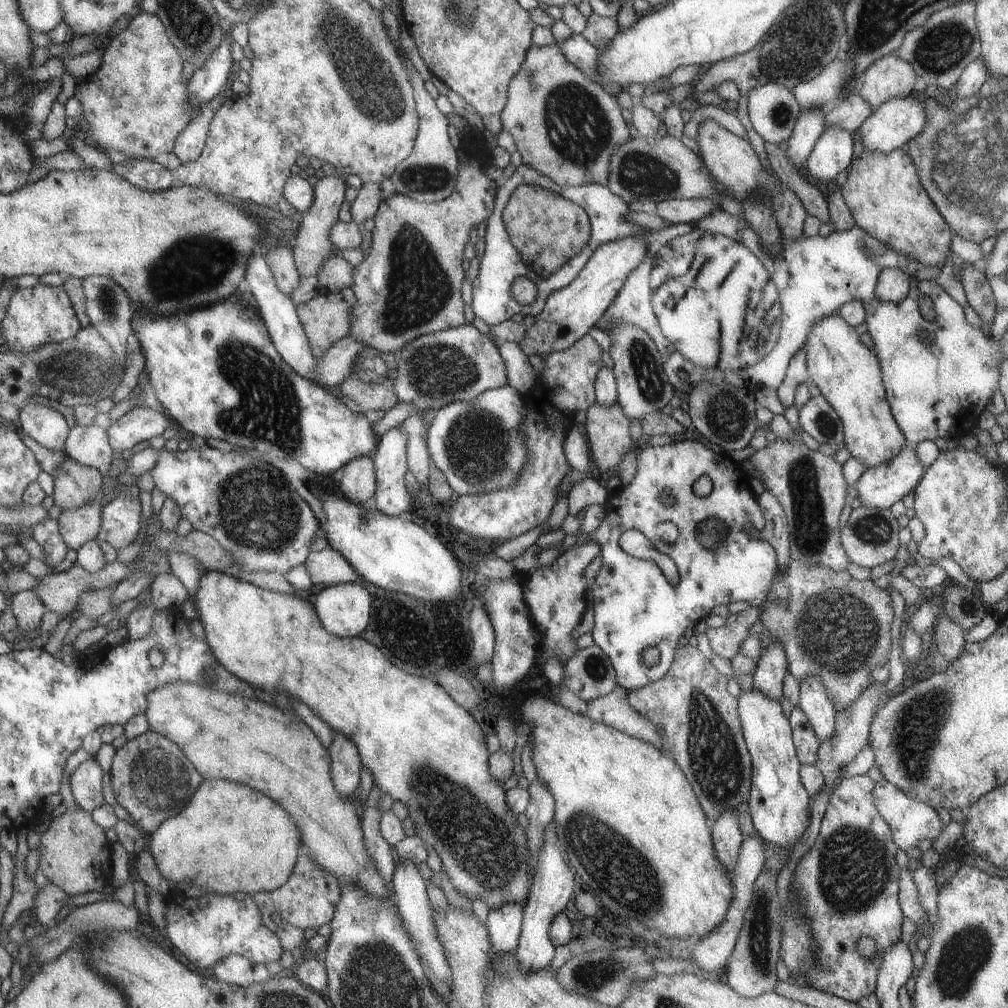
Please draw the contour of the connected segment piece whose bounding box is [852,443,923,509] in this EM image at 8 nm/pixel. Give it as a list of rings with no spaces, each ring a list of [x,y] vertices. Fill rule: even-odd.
[[[906,444],[903,449],[891,460],[882,465],[868,467],[865,473],[852,486],[855,504],[867,507],[890,509],[893,504],[907,495],[919,484],[922,476],[923,464],[913,444]]]

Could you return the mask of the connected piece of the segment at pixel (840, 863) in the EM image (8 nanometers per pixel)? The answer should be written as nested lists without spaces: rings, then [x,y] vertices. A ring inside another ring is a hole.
[[[867,774],[846,777],[840,781],[829,795],[815,844],[798,862],[790,884],[795,893],[793,898],[802,903],[803,914],[811,920],[815,942],[819,944],[819,969],[810,970],[807,976],[810,986],[850,1002],[858,1002],[860,997],[866,997],[878,988],[879,968],[883,964],[881,954],[900,941],[902,920],[906,919],[898,904],[901,868],[898,868],[894,856],[897,846],[892,840],[893,832],[890,832],[888,824],[872,802],[872,790],[874,781]],[[864,935],[876,941],[878,950],[873,959],[864,958],[857,951],[857,940]]]

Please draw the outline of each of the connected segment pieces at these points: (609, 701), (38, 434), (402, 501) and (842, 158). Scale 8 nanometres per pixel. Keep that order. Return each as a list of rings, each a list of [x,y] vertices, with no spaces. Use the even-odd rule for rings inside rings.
[[[618,686],[610,694],[588,701],[588,709],[583,714],[598,722],[603,722],[606,725],[616,727],[619,731],[624,732],[627,735],[632,735],[643,741],[648,741],[655,746],[656,743],[661,741],[661,734],[655,727],[655,724],[652,724],[646,717],[637,713],[630,706],[627,695],[627,690],[624,687]]]
[[[32,403],[20,410],[19,420],[25,432],[44,446],[65,450],[71,427],[60,410]]]
[[[400,427],[390,428],[379,438],[378,449],[373,455],[378,488],[375,492],[376,508],[388,516],[408,510],[410,493],[406,488],[407,434]]]
[[[839,126],[825,127],[824,132],[820,135],[820,138],[816,141],[812,152],[807,158],[805,164],[808,174],[812,175],[812,178],[817,179],[819,182],[832,181],[836,175],[842,170],[847,170],[854,159],[854,142],[853,133],[844,130]]]

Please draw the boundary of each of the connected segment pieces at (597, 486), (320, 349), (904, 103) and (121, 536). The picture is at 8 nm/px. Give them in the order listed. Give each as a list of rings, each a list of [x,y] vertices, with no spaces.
[[[587,474],[583,481],[577,482],[567,492],[568,512],[576,516],[580,510],[586,509],[586,506],[589,507],[591,504],[605,506],[609,495],[603,481]]]
[[[320,291],[312,300],[297,306],[300,322],[316,359],[324,356],[335,342],[351,334],[351,312],[352,307],[344,300],[341,291],[335,293]]]
[[[910,93],[903,97],[898,97],[886,101],[873,112],[858,130],[862,133],[864,149],[873,151],[890,152],[900,149],[901,146],[912,140],[917,134],[923,132],[927,124],[927,113],[924,103],[916,93]]]
[[[122,493],[109,502],[103,512],[103,529],[99,540],[109,542],[120,550],[135,542],[142,526],[140,499],[131,499]]]

